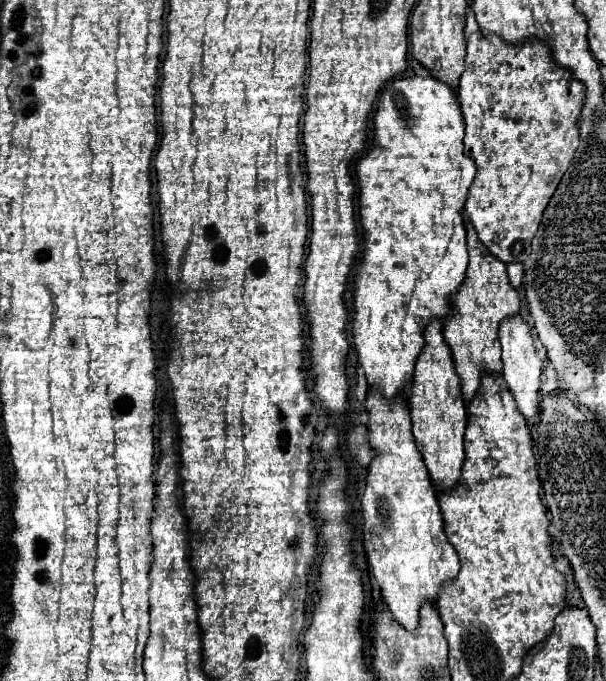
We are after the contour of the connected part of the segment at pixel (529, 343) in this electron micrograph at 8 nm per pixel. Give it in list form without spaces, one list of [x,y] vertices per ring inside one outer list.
[[[514,314],[514,316],[508,316],[500,322],[498,336],[500,336],[500,342],[502,342],[502,362],[504,362],[502,374],[504,374],[504,380],[508,382],[508,388],[514,394],[518,410],[524,414],[528,426],[534,428],[538,418],[540,418],[540,414],[538,414],[538,404],[542,400],[540,374],[542,374],[544,362],[534,352],[534,340],[532,340],[532,334],[530,334],[530,326],[522,320],[520,314]]]

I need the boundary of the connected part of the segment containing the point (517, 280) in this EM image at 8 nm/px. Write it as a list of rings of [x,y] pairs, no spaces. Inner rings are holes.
[[[512,262],[508,264],[508,276],[514,288],[518,288],[522,284],[522,276],[524,276],[524,266],[520,262]]]

